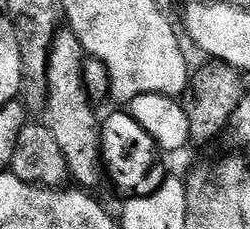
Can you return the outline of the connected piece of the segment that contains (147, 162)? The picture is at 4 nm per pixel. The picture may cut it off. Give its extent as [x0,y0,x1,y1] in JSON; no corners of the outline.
[101,110,168,197]

